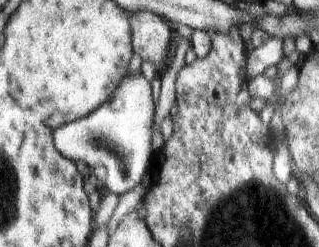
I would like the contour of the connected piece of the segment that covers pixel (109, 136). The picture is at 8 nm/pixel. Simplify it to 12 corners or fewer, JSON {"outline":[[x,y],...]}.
{"outline":[[143,73],[52,129],[57,150],[125,194],[151,166],[156,103]]}

